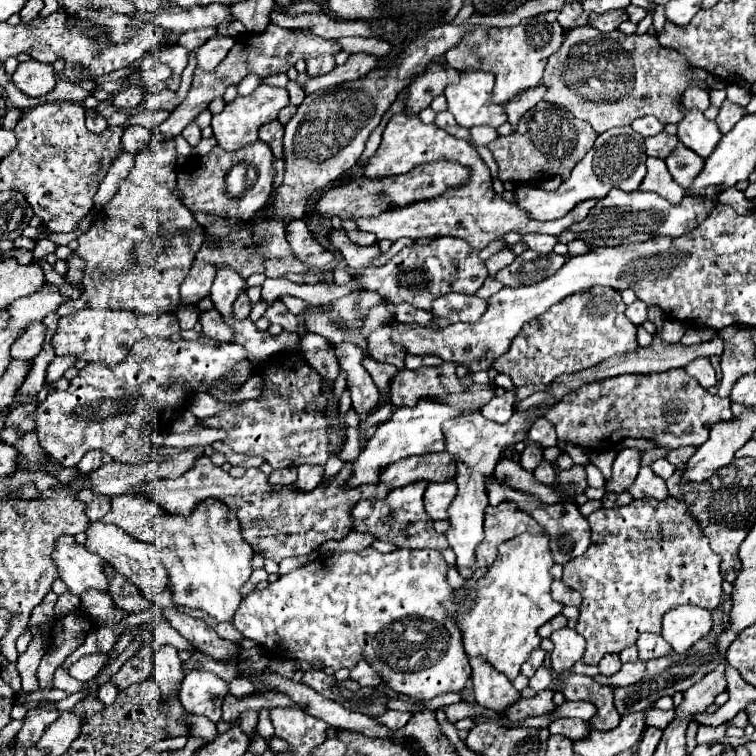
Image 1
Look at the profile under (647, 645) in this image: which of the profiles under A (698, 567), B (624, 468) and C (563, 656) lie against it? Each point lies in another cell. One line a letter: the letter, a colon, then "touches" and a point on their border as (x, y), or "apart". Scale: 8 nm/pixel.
A: touches (645, 632)
B: apart
C: apart

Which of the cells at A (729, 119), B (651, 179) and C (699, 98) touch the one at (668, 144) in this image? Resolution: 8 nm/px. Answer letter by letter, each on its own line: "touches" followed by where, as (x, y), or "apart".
A: apart
B: touches (655, 157)
C: apart

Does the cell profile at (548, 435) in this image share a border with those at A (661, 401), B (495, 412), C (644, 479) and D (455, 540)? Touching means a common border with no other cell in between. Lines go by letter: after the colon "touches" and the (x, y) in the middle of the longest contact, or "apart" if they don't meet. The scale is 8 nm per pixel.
A: touches (552, 425)
B: apart
C: apart
D: touches (529, 428)

